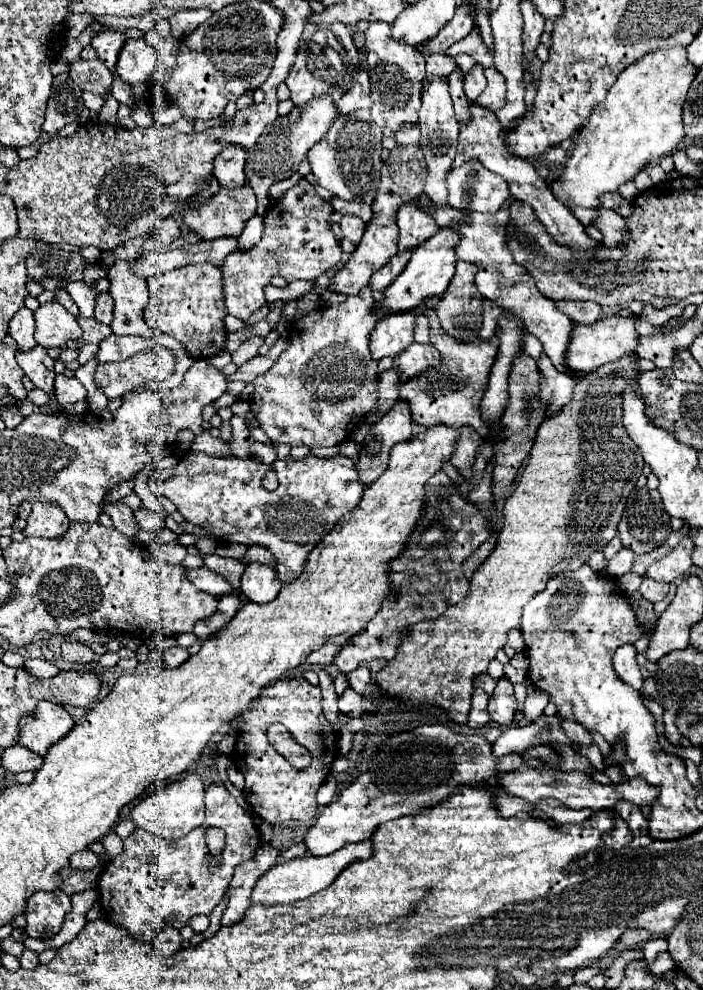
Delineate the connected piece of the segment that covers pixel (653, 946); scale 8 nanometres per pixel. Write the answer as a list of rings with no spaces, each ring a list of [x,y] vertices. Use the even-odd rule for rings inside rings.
[[[650,939],[650,941],[644,943],[642,953],[644,953],[644,959],[646,959],[646,961],[652,961],[652,959],[656,959],[656,955],[658,955],[660,951],[666,951],[666,949],[668,949],[666,939]]]

